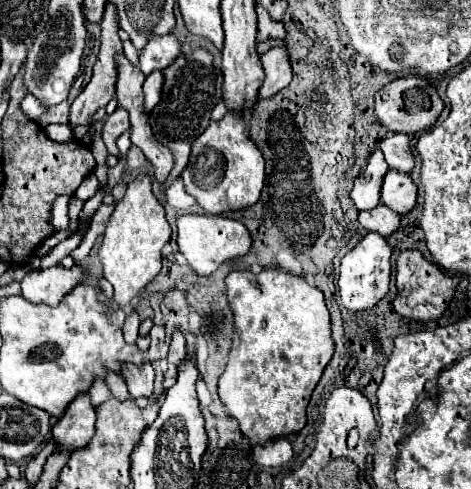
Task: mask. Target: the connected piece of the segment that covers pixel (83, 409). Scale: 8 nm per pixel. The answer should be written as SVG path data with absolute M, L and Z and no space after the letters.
M87 392L79 394L65 410L63 418L53 426L53 438L59 442L59 450L77 450L85 446L95 434L95 408Z

